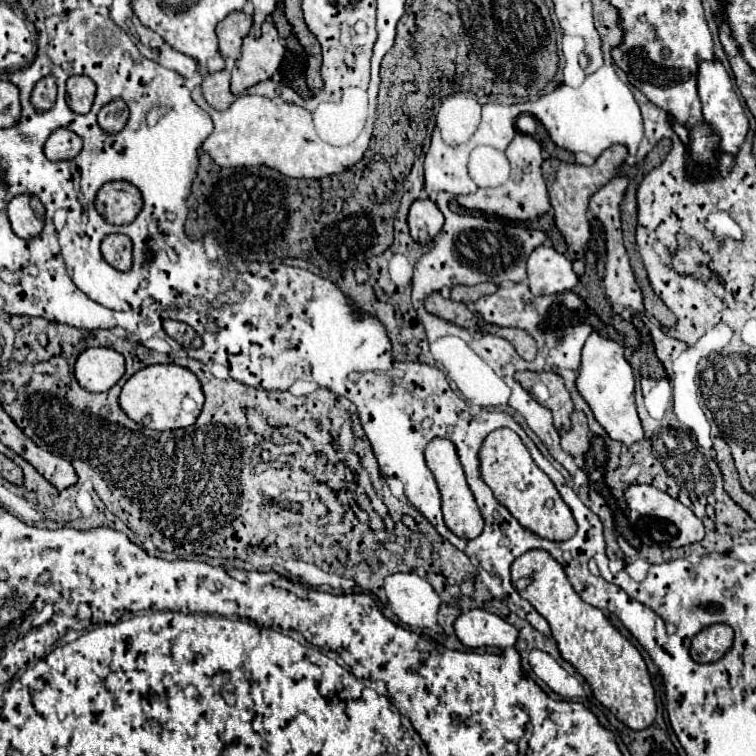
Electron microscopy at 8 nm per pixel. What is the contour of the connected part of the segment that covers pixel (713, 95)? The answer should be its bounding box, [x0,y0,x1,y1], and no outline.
[698,61,748,155]

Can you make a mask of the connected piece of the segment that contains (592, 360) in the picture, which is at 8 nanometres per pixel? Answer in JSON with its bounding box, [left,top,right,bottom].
[576,333,644,445]

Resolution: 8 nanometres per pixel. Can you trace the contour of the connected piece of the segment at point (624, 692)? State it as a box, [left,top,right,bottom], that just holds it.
[510,551,656,729]

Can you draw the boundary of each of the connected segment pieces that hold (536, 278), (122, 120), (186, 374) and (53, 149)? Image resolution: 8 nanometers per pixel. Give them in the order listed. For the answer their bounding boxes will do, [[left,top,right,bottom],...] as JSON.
[[528,245,578,295],[98,99,128,133],[120,363,204,431],[44,129,82,161]]

